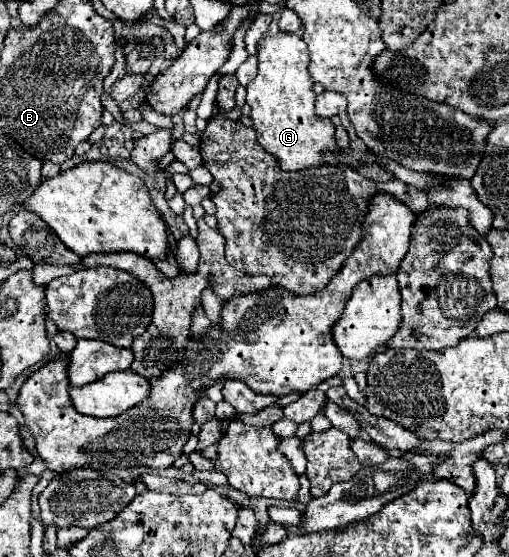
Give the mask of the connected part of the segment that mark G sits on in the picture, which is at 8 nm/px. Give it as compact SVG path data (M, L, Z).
M283 34L265 38L257 50L259 74L247 86L247 104L251 106L251 120L257 134L257 142L265 152L275 156L277 164L285 172L297 172L303 168L323 166L323 152L329 150L335 156L341 152L335 142L335 126L329 118L319 118L313 110L315 92L309 76L309 54L303 38L295 34Z

